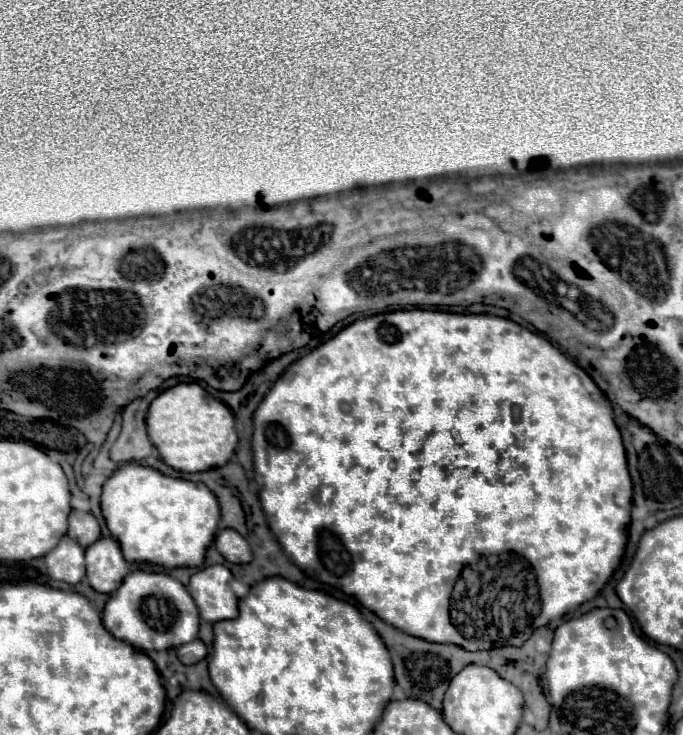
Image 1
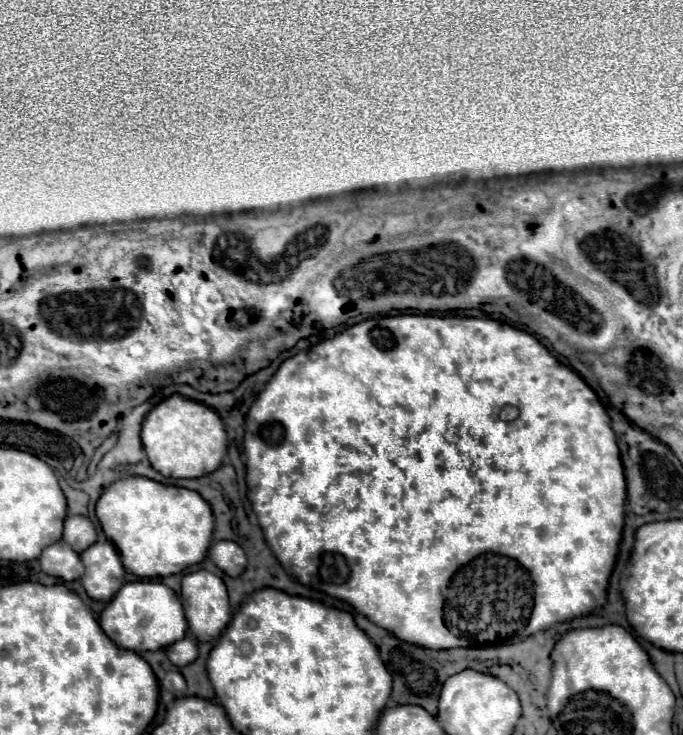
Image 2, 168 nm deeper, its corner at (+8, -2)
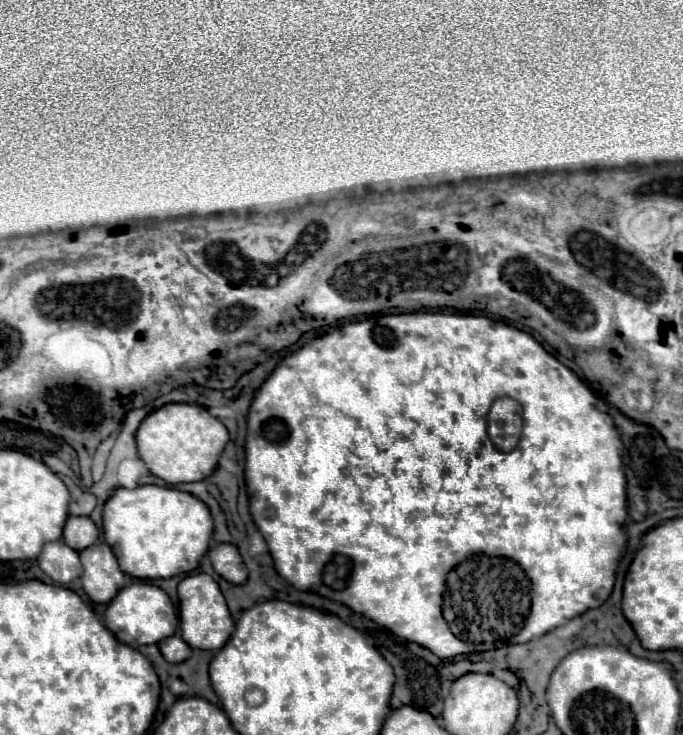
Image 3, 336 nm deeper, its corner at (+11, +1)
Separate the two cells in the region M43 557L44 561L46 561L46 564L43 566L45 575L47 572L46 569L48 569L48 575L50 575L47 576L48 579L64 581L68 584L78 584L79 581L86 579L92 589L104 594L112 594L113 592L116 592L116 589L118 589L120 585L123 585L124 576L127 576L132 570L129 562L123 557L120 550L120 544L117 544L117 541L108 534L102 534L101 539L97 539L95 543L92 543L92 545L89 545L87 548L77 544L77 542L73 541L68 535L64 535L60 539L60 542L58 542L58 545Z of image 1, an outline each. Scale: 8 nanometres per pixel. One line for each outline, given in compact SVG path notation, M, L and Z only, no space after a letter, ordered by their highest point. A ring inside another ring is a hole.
M108 534L85 548L85 579L96 592L112 594L123 585L124 576L131 572L120 544Z
M68 535L62 536L60 539L60 542L58 542L58 545L52 549L52 551L49 551L49 553L46 553L46 556L44 557L44 561L46 561L46 564L43 566L45 569L45 575L46 575L46 569L48 569L48 579L56 580L56 581L64 581L68 584L78 584L79 581L85 579L85 548L77 544L76 541L73 541L71 537L68 537Z

